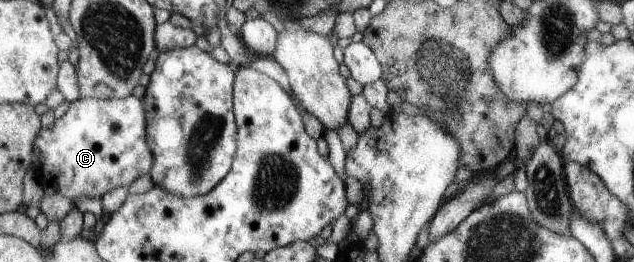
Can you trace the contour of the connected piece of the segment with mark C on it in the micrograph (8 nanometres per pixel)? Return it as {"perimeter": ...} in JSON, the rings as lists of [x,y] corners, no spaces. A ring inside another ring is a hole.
{"perimeter":[[[126,97],[126,98],[113,98],[110,100],[98,100],[97,98],[81,98],[77,101],[70,102],[67,111],[53,123],[51,127],[42,127],[35,139],[36,155],[40,160],[40,169],[36,170],[40,185],[44,191],[44,195],[63,195],[67,199],[71,199],[73,203],[77,200],[91,198],[91,199],[101,199],[109,191],[117,189],[118,187],[125,186],[128,187],[141,175],[149,173],[149,169],[152,169],[154,155],[152,153],[151,147],[149,147],[149,141],[147,141],[147,111],[144,109],[142,99],[137,97]]]}

